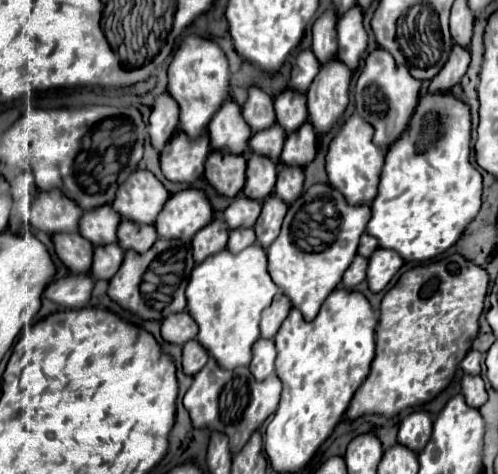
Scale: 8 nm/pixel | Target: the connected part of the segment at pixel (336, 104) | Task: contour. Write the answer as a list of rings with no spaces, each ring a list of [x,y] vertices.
[[[337,56],[321,64],[317,78],[307,90],[309,120],[315,126],[317,134],[327,132],[347,108],[349,82],[351,70]]]

